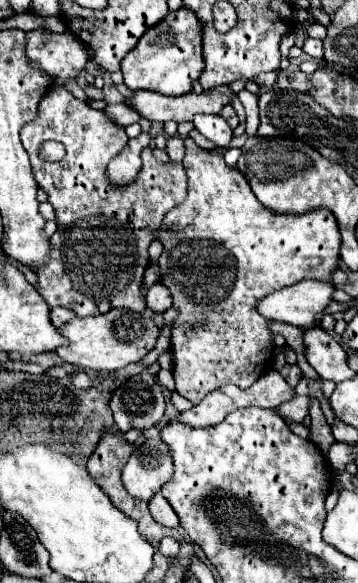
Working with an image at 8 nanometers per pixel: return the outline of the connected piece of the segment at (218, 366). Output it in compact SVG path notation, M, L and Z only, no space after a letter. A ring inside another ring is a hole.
M190 137L184 139L184 147L186 157L182 165L188 177L188 197L164 217L158 233L164 253L158 263L162 271L160 281L172 291L174 307L180 309L172 329L176 391L198 405L210 389L220 389L220 385L228 383L246 389L256 381L256 377L272 369L274 335L268 329L271 320L254 311L254 305L258 299L302 279L330 283L340 259L340 231L328 209L314 209L302 215L280 215L264 209L252 193L246 177L236 167L228 169L222 153L200 149Z

